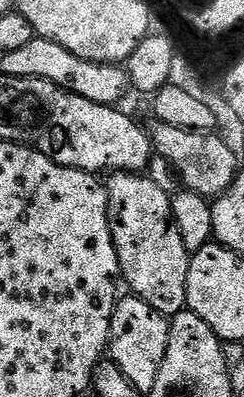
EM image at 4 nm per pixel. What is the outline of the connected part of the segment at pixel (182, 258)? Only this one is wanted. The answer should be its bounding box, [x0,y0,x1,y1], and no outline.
[105,172,192,318]

